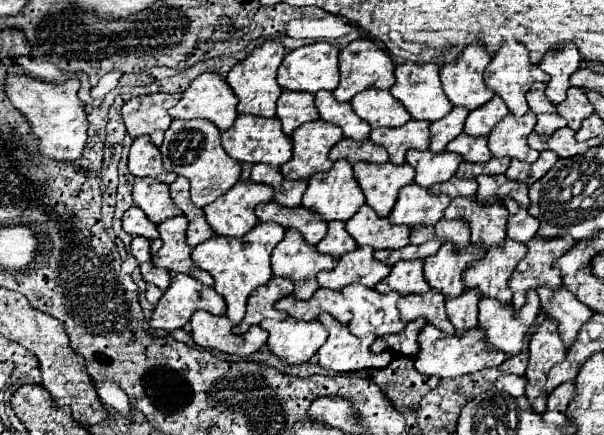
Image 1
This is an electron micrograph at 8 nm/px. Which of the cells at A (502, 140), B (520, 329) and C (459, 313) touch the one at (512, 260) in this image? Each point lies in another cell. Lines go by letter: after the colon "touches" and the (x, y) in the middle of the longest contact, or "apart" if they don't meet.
A: apart
B: touches (496, 300)
C: touches (474, 290)

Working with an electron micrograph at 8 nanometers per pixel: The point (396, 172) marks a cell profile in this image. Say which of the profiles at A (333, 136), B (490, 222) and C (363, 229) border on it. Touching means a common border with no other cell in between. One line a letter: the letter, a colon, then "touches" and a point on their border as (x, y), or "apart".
A: apart
B: apart
C: touches (374, 211)

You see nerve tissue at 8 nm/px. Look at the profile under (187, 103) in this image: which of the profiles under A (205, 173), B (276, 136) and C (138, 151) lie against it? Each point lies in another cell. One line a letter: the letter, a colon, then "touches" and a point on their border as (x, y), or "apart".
A: touches (201, 119)
B: touches (231, 125)
C: apart

